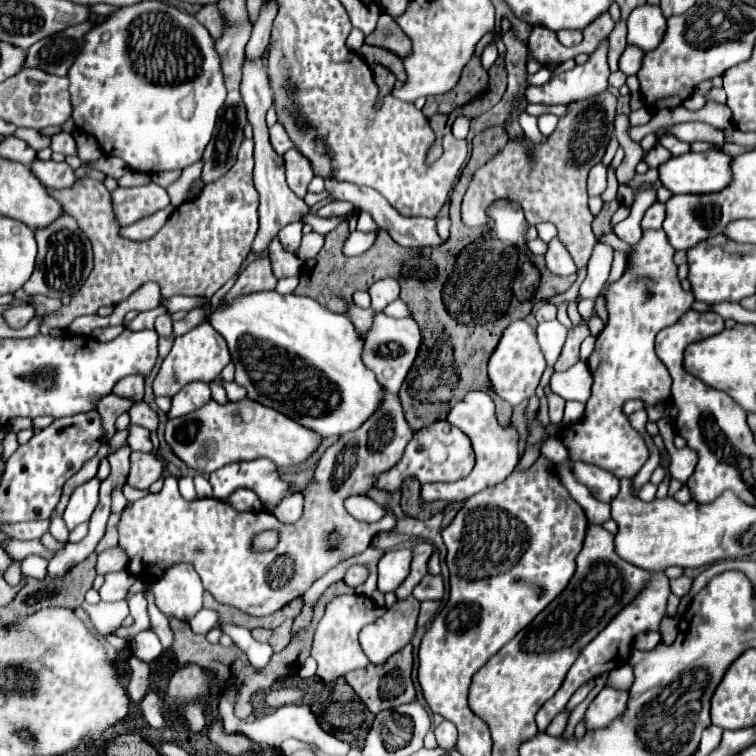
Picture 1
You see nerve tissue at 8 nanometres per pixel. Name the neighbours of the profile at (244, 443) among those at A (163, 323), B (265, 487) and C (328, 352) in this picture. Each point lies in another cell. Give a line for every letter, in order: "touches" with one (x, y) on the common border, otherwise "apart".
A: apart
B: touches (248, 459)
C: touches (286, 415)

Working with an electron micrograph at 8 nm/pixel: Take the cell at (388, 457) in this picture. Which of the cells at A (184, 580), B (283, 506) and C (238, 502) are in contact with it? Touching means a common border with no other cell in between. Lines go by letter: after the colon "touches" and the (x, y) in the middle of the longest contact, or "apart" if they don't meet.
A: touches (167, 570)
B: touches (290, 522)
C: touches (242, 510)

